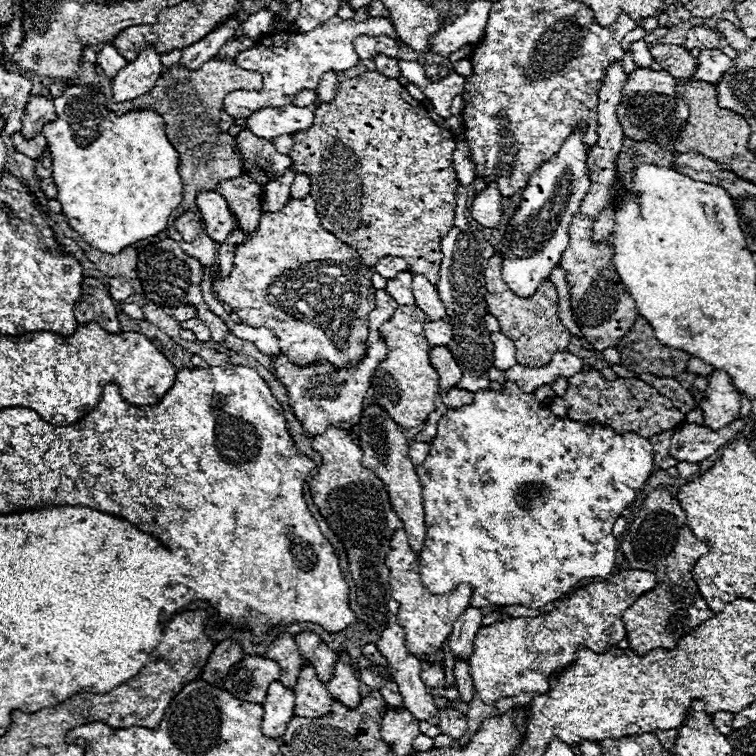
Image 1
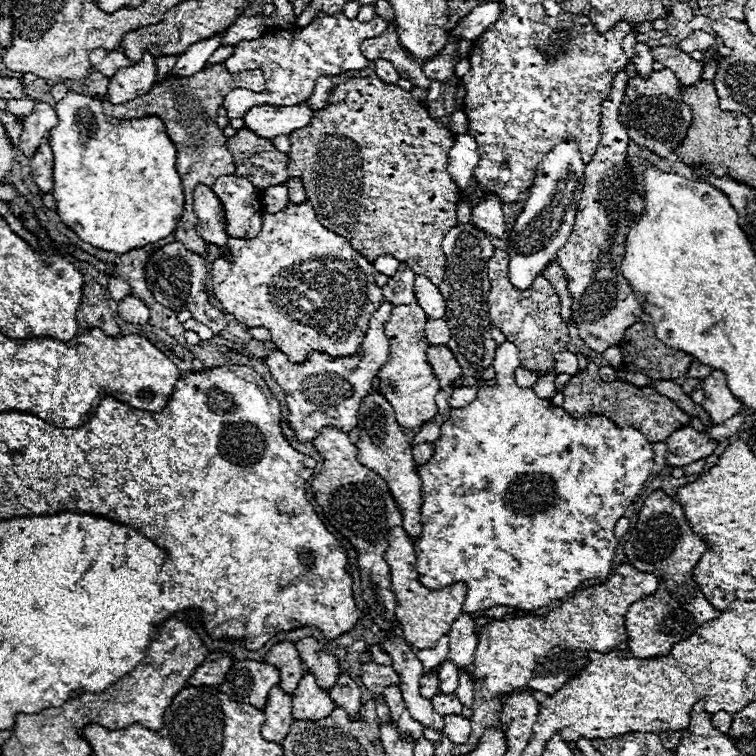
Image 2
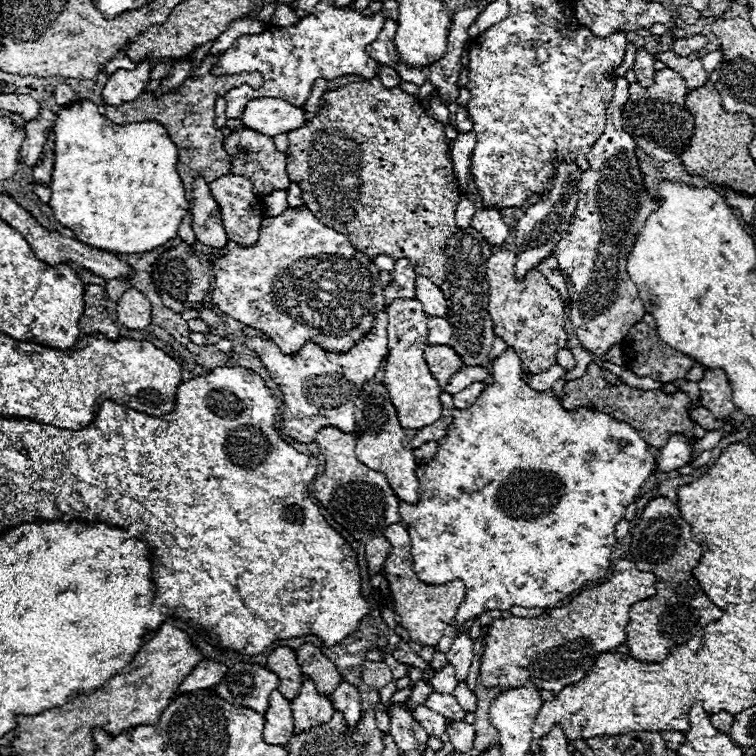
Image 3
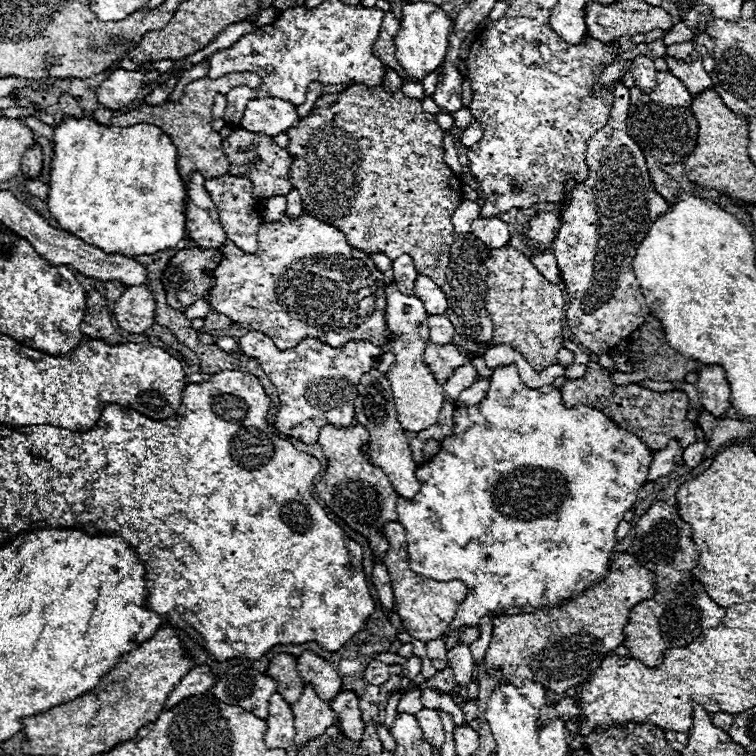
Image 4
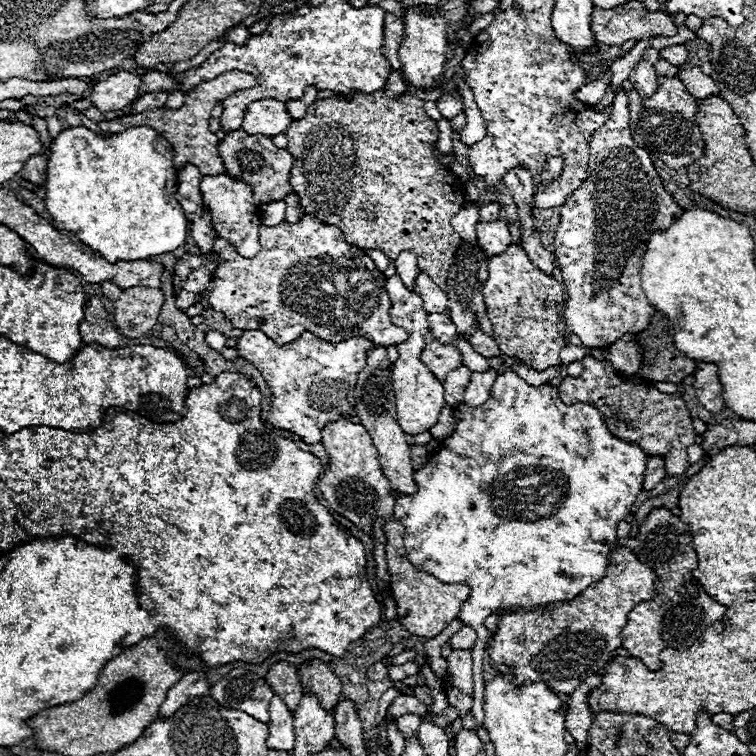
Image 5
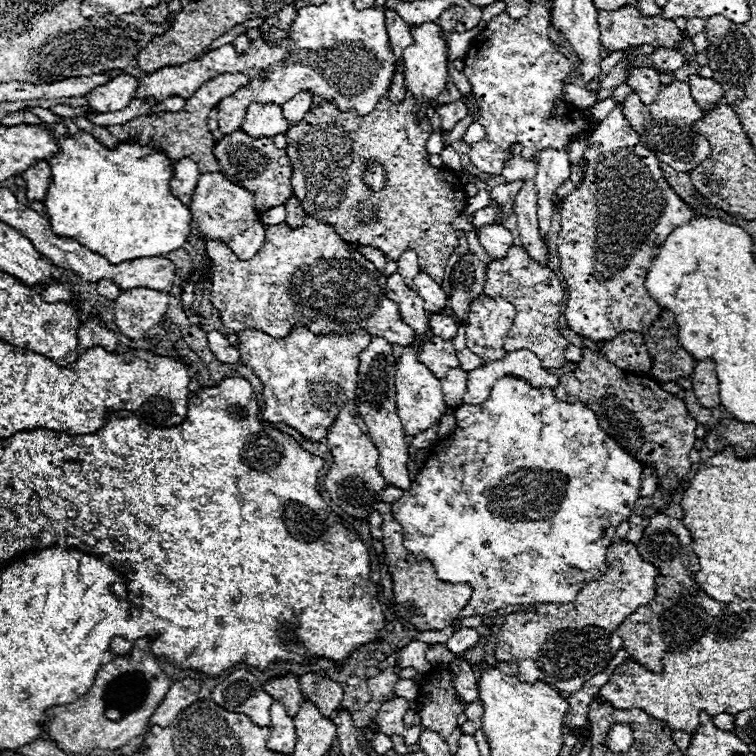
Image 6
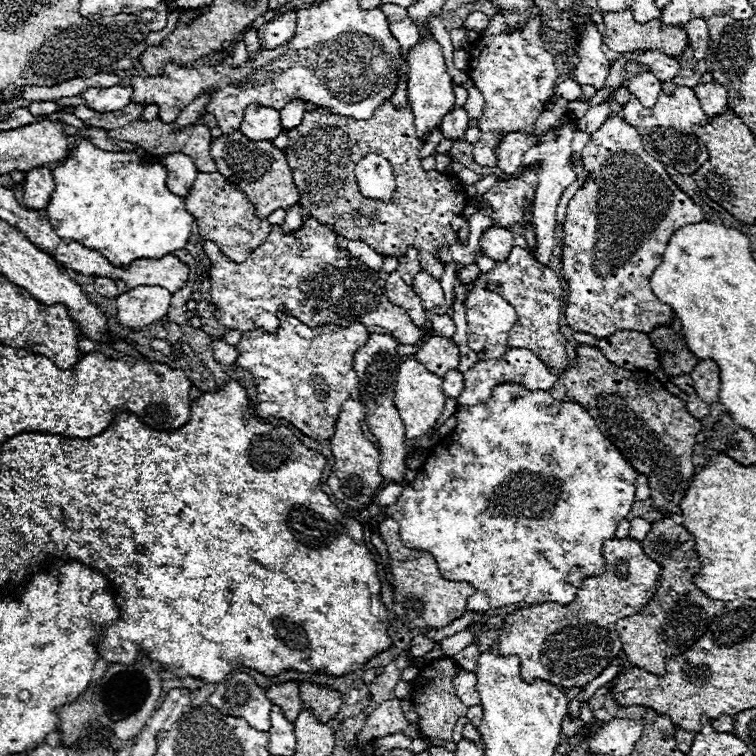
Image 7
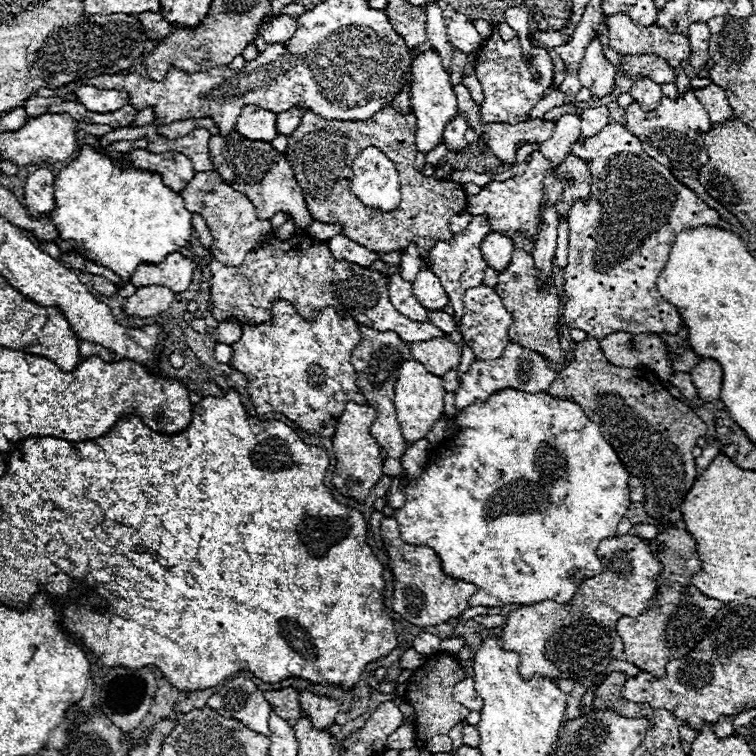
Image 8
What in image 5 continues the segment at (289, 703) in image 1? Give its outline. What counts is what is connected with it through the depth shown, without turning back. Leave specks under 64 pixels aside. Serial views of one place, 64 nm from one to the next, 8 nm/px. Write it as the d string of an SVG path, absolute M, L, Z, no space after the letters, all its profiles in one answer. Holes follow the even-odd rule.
M274 696L270 700L270 734L266 738L268 748L278 748L284 752L294 750L294 726L292 726L292 712L288 706L280 700L280 696Z

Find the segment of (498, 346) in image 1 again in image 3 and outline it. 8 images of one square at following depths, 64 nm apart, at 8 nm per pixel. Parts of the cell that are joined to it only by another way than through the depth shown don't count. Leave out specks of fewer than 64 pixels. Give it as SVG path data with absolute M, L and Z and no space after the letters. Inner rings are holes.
M506 348L494 362L492 362L492 378L494 382L482 390L482 396L478 396L476 404L464 410L452 410L452 422L446 430L446 436L438 440L438 452L428 464L422 464L416 470L416 476L420 480L420 492L418 492L418 504L408 506L400 502L400 516L406 526L410 526L410 544L412 544L412 560L414 560L414 572L416 576L426 584L446 584L450 580L462 580L466 584L466 600L458 608L454 624L442 634L452 638L452 628L456 624L462 624L474 616L480 616L486 610L508 610L512 606L522 608L546 608L552 606L572 592L580 590L582 584L592 580L602 580L608 574L610 568L610 556L616 546L614 530L616 524L624 518L626 506L632 504L638 498L638 492L646 478L652 474L654 468L654 456L650 452L650 446L642 440L642 436L630 428L630 424L616 422L614 418L588 410L578 408L576 412L568 412L560 406L560 402L554 398L554 392L536 392L528 384L522 384L518 376L518 354L514 354L514 348Z

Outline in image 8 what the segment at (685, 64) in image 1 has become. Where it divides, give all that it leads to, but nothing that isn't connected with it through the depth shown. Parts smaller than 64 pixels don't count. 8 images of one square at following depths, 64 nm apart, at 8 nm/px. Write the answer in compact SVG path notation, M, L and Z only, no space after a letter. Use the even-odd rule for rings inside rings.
M710 84L706 88L700 88L700 90L694 90L696 98L700 100L700 104L706 108L708 116L712 122L720 124L728 118L734 118L734 112L726 100L726 92L724 88L718 88L716 84Z

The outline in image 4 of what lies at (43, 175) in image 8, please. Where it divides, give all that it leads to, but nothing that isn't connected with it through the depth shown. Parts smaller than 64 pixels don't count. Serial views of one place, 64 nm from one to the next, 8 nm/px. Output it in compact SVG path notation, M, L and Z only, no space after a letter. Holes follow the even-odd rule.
M34 142L34 146L30 146L28 152L22 158L22 172L28 178L38 180L40 178L40 170L42 170L42 146L38 142Z

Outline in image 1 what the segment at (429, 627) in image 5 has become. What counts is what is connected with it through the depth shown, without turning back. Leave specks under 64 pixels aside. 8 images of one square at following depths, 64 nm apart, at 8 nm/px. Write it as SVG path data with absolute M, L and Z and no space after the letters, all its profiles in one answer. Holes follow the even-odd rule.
M396 530L392 540L390 540L390 552L386 556L386 566L390 568L390 588L394 600L398 600L400 610L398 610L398 624L406 630L406 648L414 656L422 654L436 654L446 638L452 632L452 624L458 620L458 616L470 606L472 598L472 588L462 584L462 588L456 588L454 592L448 594L432 594L428 588L424 588L420 580L420 570L418 570L418 558L410 550L408 538L404 530Z

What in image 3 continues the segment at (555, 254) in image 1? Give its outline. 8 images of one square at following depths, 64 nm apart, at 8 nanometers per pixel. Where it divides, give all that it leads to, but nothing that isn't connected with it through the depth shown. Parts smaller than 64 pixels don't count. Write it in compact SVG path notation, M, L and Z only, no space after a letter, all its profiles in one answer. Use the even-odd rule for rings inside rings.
M558 162L554 166L556 166L556 178L552 180L550 192L540 194L540 200L526 208L524 216L518 220L514 230L516 236L514 254L518 254L514 274L518 276L518 280L524 280L532 268L536 268L542 260L554 254L554 246L562 240L564 232L568 232L572 222L572 214L578 202L578 180L582 172L578 170L576 162Z

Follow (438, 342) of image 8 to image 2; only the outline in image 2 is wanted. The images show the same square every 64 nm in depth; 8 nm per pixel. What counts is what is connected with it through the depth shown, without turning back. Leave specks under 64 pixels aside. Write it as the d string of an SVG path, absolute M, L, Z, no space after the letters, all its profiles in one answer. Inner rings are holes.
M430 346L426 352L430 366L434 368L434 374L438 376L442 388L448 388L462 376L462 368L456 362L454 354L446 346Z

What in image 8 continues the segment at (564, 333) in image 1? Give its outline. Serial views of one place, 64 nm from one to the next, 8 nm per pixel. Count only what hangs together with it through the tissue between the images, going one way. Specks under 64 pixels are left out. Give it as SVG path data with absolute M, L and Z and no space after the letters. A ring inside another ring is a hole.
M516 248L512 252L508 268L498 272L498 288L494 290L498 292L498 296L502 296L504 306L514 316L514 322L508 332L512 342L522 344L524 348L530 348L534 352L540 352L542 356L546 356L548 362L564 366L568 360L560 348L560 338L556 334L556 326L560 320L560 306L562 306L558 288L554 286L552 280L548 280L542 288L538 286L538 270L528 252L524 252L522 248Z

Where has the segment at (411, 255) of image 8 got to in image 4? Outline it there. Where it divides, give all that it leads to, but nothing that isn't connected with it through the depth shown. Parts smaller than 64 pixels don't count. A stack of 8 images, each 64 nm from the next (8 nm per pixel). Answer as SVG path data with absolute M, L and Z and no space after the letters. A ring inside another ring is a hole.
M402 254L394 260L394 282L398 284L398 288L402 288L402 292L406 294L414 294L414 282L416 282L416 268L414 268L414 262L410 256Z

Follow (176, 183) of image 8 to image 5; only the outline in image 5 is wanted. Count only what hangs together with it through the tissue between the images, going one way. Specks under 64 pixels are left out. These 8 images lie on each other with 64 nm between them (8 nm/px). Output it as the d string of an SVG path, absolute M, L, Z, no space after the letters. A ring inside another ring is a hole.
M188 164L186 168L178 170L178 202L190 222L190 234L202 252L210 252L214 240L218 238L212 226L212 214L204 206L204 198L200 192L202 174L196 166Z

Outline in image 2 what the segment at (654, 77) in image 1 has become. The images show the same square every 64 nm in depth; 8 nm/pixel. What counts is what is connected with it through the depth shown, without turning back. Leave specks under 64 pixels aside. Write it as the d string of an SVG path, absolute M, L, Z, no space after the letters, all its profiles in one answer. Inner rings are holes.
M668 68L652 72L646 80L636 74L634 78L628 80L628 86L626 86L626 98L620 106L622 126L638 146L646 146L658 156L672 154L684 140L686 128L692 122L690 108L684 104L680 94L680 86L682 84L674 76L674 72Z

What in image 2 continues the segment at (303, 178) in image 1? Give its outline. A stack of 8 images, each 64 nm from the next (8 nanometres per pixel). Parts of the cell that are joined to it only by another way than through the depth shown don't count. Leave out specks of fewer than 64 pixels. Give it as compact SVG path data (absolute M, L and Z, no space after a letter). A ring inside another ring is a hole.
M290 178L288 180L288 198L294 204L300 204L300 202L306 200L306 190L304 190L304 184L302 184L300 178Z

